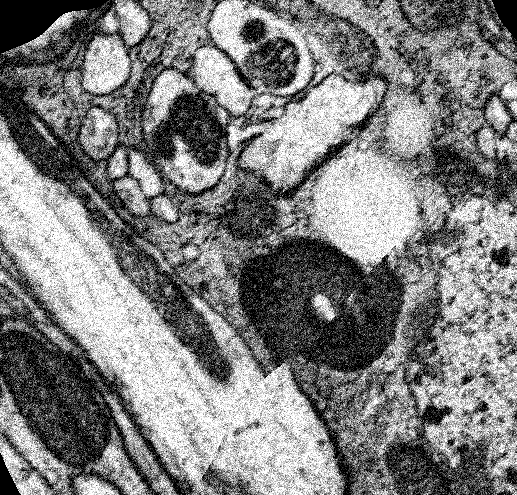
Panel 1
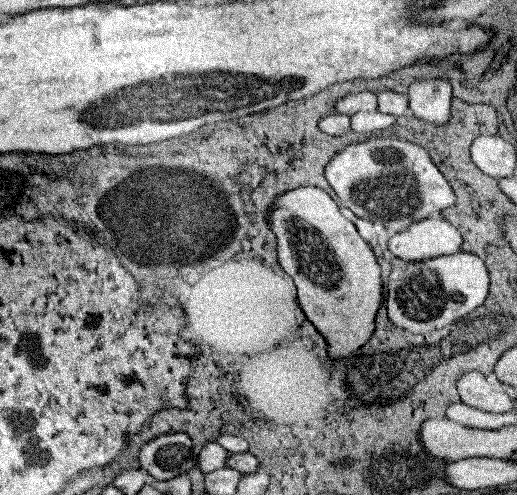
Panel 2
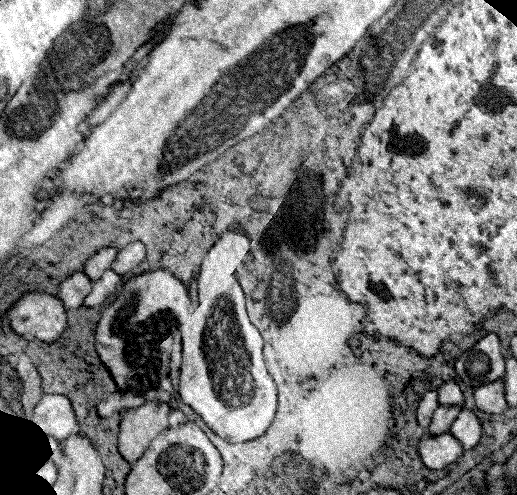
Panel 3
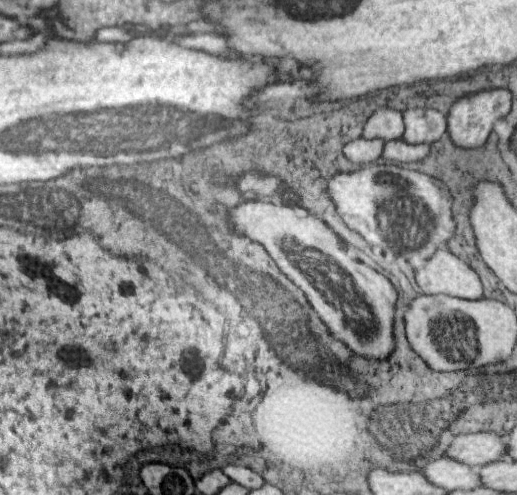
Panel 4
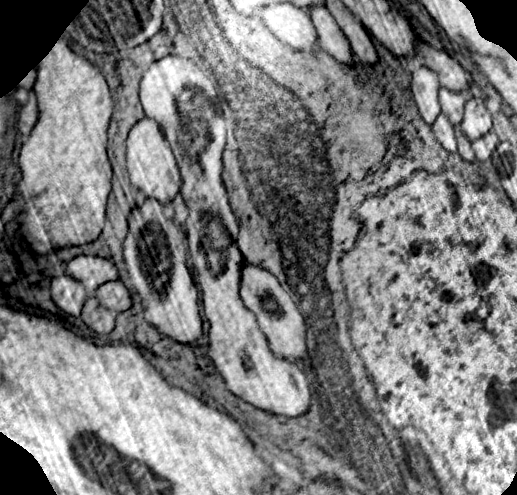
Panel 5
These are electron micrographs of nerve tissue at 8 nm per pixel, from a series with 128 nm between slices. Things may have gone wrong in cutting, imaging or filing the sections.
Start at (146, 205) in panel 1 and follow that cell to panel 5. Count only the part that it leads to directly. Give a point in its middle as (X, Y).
(101, 319)

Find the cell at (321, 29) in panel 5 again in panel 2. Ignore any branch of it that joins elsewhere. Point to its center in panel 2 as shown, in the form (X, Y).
(461, 413)

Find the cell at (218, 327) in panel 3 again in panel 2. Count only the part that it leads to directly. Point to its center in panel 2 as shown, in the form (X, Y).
(338, 278)

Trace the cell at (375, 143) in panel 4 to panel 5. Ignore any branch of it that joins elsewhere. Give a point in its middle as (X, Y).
(115, 296)

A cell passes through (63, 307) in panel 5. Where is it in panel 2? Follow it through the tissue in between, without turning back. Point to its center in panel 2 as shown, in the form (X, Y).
(392, 102)

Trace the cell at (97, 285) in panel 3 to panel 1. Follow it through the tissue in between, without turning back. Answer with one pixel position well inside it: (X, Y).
(150, 181)

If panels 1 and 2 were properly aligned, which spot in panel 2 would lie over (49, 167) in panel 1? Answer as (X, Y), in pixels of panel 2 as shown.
(434, 53)

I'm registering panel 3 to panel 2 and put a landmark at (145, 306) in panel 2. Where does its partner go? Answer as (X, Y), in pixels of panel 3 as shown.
(373, 259)

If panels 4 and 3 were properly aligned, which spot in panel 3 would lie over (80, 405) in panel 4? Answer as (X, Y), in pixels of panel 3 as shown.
(484, 233)

